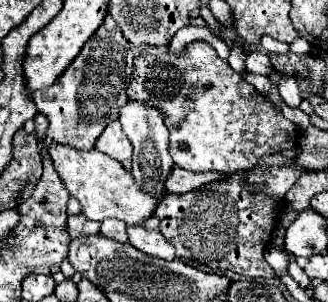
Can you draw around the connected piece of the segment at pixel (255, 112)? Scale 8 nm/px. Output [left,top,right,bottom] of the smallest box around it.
[128,41,298,173]

